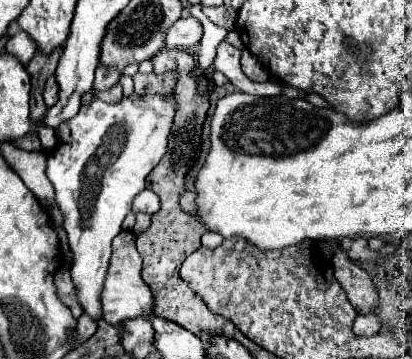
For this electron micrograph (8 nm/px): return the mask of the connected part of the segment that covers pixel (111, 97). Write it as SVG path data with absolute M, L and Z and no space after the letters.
M116 84L116 86L112 86L110 90L100 92L100 94L98 94L98 98L100 98L100 100L104 100L104 102L112 102L112 104L116 104L116 102L120 102L120 100L122 100L122 86L120 86L120 84Z

